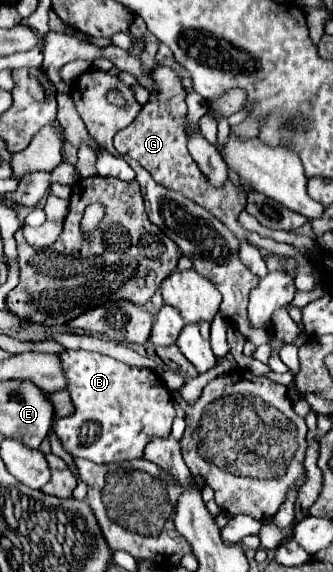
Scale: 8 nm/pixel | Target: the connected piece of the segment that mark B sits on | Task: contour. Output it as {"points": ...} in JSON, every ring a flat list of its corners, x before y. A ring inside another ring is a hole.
{"points":[[65,349,57,353,57,357,75,409,71,415,55,423,55,433,61,439,67,453,71,453,73,457,85,457,93,463,121,463,121,461,141,459,147,443,153,441,155,437,159,439,169,437,171,423,175,419,173,397,153,371,131,367,113,357,85,351,85,349,77,349,77,351]]}

